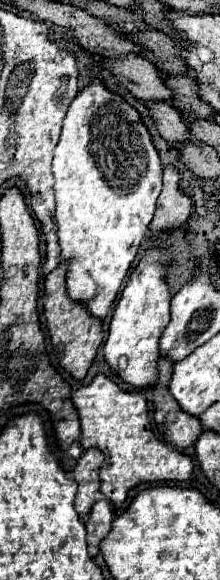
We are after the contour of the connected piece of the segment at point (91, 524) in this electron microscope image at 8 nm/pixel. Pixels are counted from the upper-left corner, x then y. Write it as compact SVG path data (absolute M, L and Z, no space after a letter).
M107 500L95 502L91 516L85 518L85 528L87 528L87 544L89 544L89 556L95 558L99 554L99 544L109 534L113 522L113 508Z

